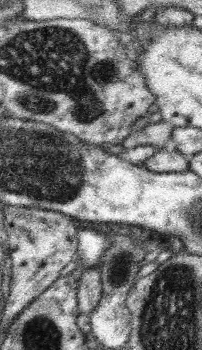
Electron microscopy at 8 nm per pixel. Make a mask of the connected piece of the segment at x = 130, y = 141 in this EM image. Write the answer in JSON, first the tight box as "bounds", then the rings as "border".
{"bounds":[119,121,174,159],"border":[[[160,121],[157,123],[149,123],[149,125],[141,131],[132,132],[131,136],[125,138],[121,144],[124,147],[124,151],[119,154],[120,158],[125,159],[125,150],[134,148],[135,146],[153,146],[155,149],[163,149],[170,147],[172,144],[172,132],[174,126]]]}

